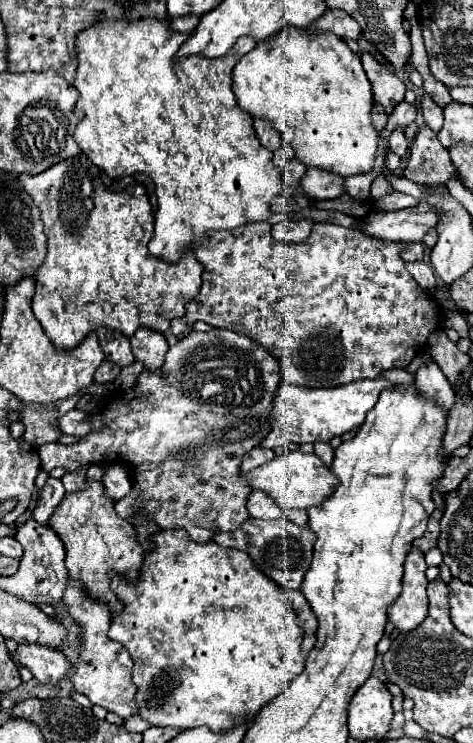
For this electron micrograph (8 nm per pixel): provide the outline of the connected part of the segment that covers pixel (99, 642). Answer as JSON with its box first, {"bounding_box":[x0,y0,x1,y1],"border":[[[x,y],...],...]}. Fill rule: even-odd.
{"bounding_box":[63,577,137,719],"border":[[[71,577],[67,579],[67,591],[63,595],[63,603],[67,607],[67,615],[81,629],[79,661],[71,677],[73,691],[83,693],[85,697],[89,697],[93,705],[99,705],[107,709],[109,713],[119,715],[121,719],[129,719],[131,715],[137,715],[137,707],[133,705],[135,685],[131,683],[131,669],[133,669],[131,655],[121,643],[115,643],[107,637],[107,631],[111,625],[111,611],[107,611],[99,603],[99,599],[87,599],[87,595],[83,595],[83,587],[79,587],[79,583],[75,583],[75,579]]]}

